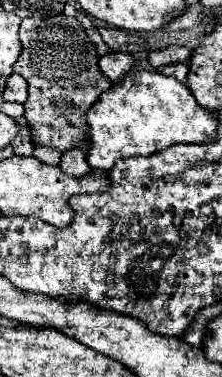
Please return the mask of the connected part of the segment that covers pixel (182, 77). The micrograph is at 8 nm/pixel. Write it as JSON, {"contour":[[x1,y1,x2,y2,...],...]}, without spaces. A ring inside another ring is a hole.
{"contour":[[180,62,180,64,168,64,158,68,158,72,162,72,164,76,172,76,176,80,180,80,182,84,186,84,186,74,188,74,188,64]]}

